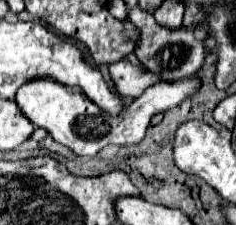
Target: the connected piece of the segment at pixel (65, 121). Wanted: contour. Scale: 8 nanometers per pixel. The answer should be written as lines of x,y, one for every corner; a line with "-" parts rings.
195,77
179,81
179,83
163,81
159,85
149,87
139,99
135,99
127,109
123,109
121,115
111,117
109,113
103,113
93,101
89,101
81,89
65,87
51,79
35,79
35,81
25,83
17,91
17,105
21,111
27,113
27,117
31,117
35,127
45,129
57,143
67,145
75,155
95,157
107,145
139,143
155,113
163,113
171,109
173,105
177,107
197,87
199,87
199,81

